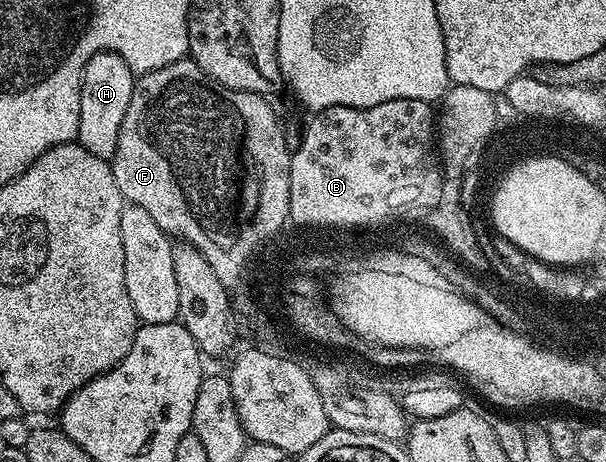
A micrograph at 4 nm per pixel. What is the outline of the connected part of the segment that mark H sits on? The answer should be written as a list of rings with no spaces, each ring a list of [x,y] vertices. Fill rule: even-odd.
[[[98,52],[89,60],[83,71],[81,82],[81,110],[79,111],[79,135],[77,142],[89,154],[97,154],[97,158],[110,161],[117,150],[121,124],[125,122],[125,110],[129,110],[129,102],[133,98],[136,73],[115,52]]]

